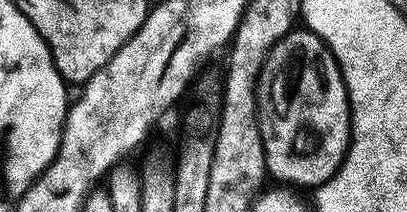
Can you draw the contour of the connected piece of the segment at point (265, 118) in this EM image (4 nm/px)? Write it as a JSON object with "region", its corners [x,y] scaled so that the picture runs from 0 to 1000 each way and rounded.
{"region":[[[757,142],[713,146],[708,165],[693,175],[671,226],[663,226],[661,255],[644,311],[639,373],[631,387],[631,557],[639,571],[639,613],[644,651],[644,698],[651,712],[651,788],[658,825],[681,849],[693,849],[693,873],[720,877],[710,868],[732,868],[740,887],[776,892],[779,873],[799,868],[838,797],[838,769],[848,755],[848,712],[857,698],[857,608],[862,599],[862,552],[857,542],[857,434],[848,415],[848,377],[838,358],[838,316],[828,307],[826,274],[808,241],[806,208],[789,175],[776,170],[771,151]]]}

